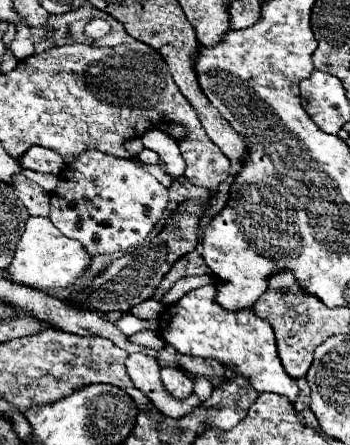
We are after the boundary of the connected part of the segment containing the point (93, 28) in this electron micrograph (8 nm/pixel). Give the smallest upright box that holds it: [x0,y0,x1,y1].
[84,17,110,39]

